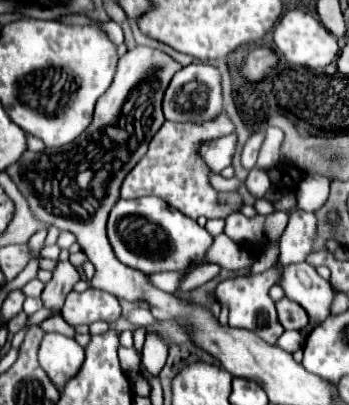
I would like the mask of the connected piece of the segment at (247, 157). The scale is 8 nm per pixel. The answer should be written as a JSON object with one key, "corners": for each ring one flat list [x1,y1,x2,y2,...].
{"corners":[[255,132,255,134,247,140,247,144,243,146,243,150,241,150,241,166,243,166,245,170,253,170,253,166,255,166,255,162,257,162,257,156,259,156,261,144,263,144,263,132]]}

